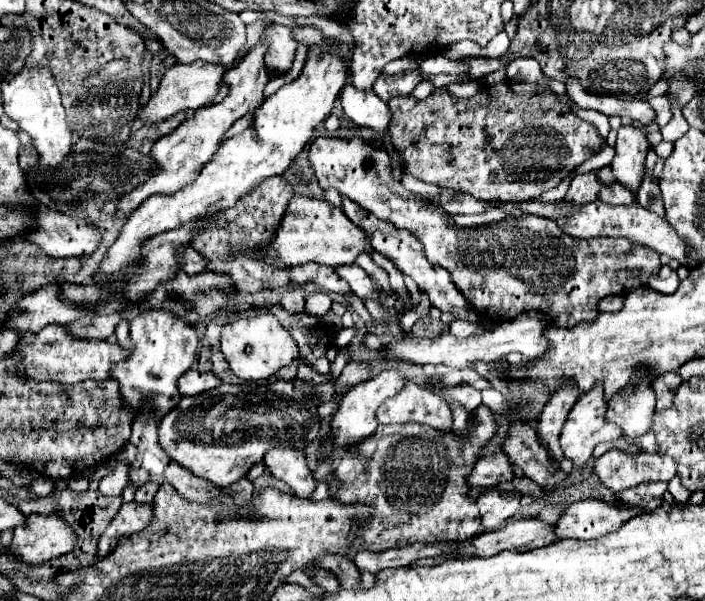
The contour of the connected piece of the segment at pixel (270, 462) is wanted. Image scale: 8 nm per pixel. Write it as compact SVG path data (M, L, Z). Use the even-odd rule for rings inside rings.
M273 447L265 455L265 465L273 473L273 477L287 483L297 499L309 499L315 491L317 481L313 479L307 463L305 453L293 447Z

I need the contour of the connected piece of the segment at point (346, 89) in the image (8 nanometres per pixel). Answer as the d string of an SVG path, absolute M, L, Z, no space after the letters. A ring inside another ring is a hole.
M347 79L347 83L341 89L339 101L343 105L345 115L357 127L373 129L377 133L377 139L383 143L383 137L389 131L391 111L389 105L381 101L375 91L359 91L353 87L351 79Z

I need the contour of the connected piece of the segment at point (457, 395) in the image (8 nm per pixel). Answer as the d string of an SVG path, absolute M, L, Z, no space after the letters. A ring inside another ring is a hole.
M461 383L461 385L455 385L455 387L445 387L445 391L447 391L447 397L451 401L461 403L469 413L475 411L475 407L481 405L481 391L473 389L467 383Z

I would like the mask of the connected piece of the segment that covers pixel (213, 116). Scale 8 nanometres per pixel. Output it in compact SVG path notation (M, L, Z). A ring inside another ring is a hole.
M257 43L255 49L237 65L225 71L223 83L229 87L229 95L213 105L205 105L199 111L195 111L193 117L189 117L187 121L183 121L175 131L171 131L169 135L161 137L153 149L151 155L155 157L159 169L155 175L151 175L151 179L137 187L135 191L123 195L119 199L117 209L127 217L131 211L135 211L135 207L139 207L143 203L143 199L155 195L155 193L171 193L171 191L179 191L183 189L187 183L191 183L191 179L195 179L195 175L201 171L201 167L205 163L209 163L215 155L215 151L221 147L227 129L241 117L245 117L251 111L257 111L263 105L263 89L269 83L267 71L265 71L265 63L263 63L263 51L265 51L265 43Z

